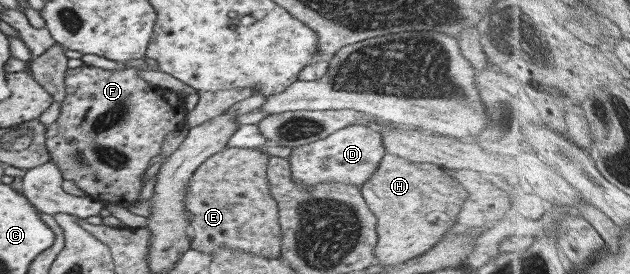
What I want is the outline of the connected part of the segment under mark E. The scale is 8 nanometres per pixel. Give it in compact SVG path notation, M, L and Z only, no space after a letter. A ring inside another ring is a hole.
M225 147L201 163L186 184L187 192L185 192L185 205L187 205L187 210L192 213L190 221L191 249L214 255L214 251L218 248L231 248L232 251L279 258L282 247L281 227L278 203L271 195L266 175L269 158L269 154L266 151L260 151L259 148Z

